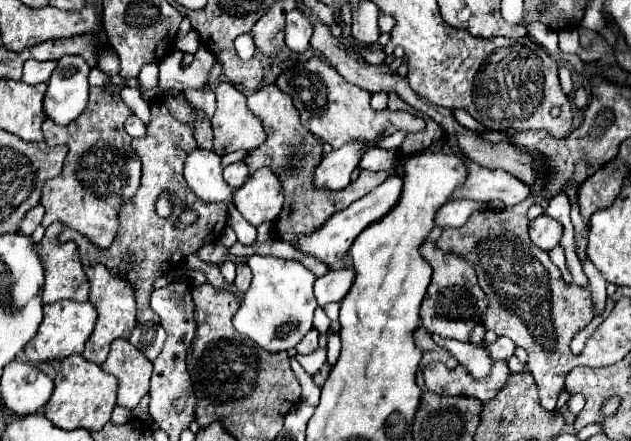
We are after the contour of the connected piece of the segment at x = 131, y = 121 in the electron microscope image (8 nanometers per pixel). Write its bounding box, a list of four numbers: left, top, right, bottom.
[126,115,146,137]

